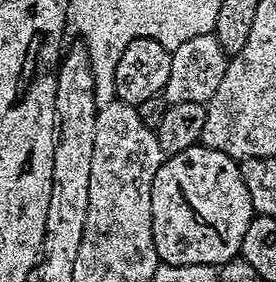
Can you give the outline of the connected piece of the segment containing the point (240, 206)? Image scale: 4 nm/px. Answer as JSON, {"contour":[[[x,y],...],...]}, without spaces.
{"contour":[[[195,146],[165,157],[152,184],[152,238],[159,261],[221,266],[241,253],[245,231],[256,213],[239,161],[215,148]]]}

